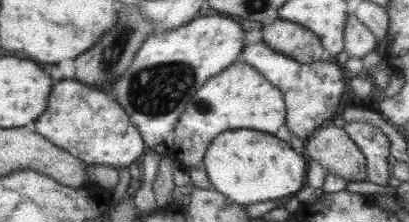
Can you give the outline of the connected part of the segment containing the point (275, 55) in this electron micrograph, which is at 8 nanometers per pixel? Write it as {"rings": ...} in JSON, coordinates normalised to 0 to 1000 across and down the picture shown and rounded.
{"rings":[[[645,185],[597,203],[582,248],[582,279],[623,306],[660,378],[670,378],[689,419],[699,459],[699,568],[719,613],[746,631],[765,595],[807,559],[817,527],[831,432],[841,414],[848,329],[817,266],[738,288],[689,239],[667,230]]]}

